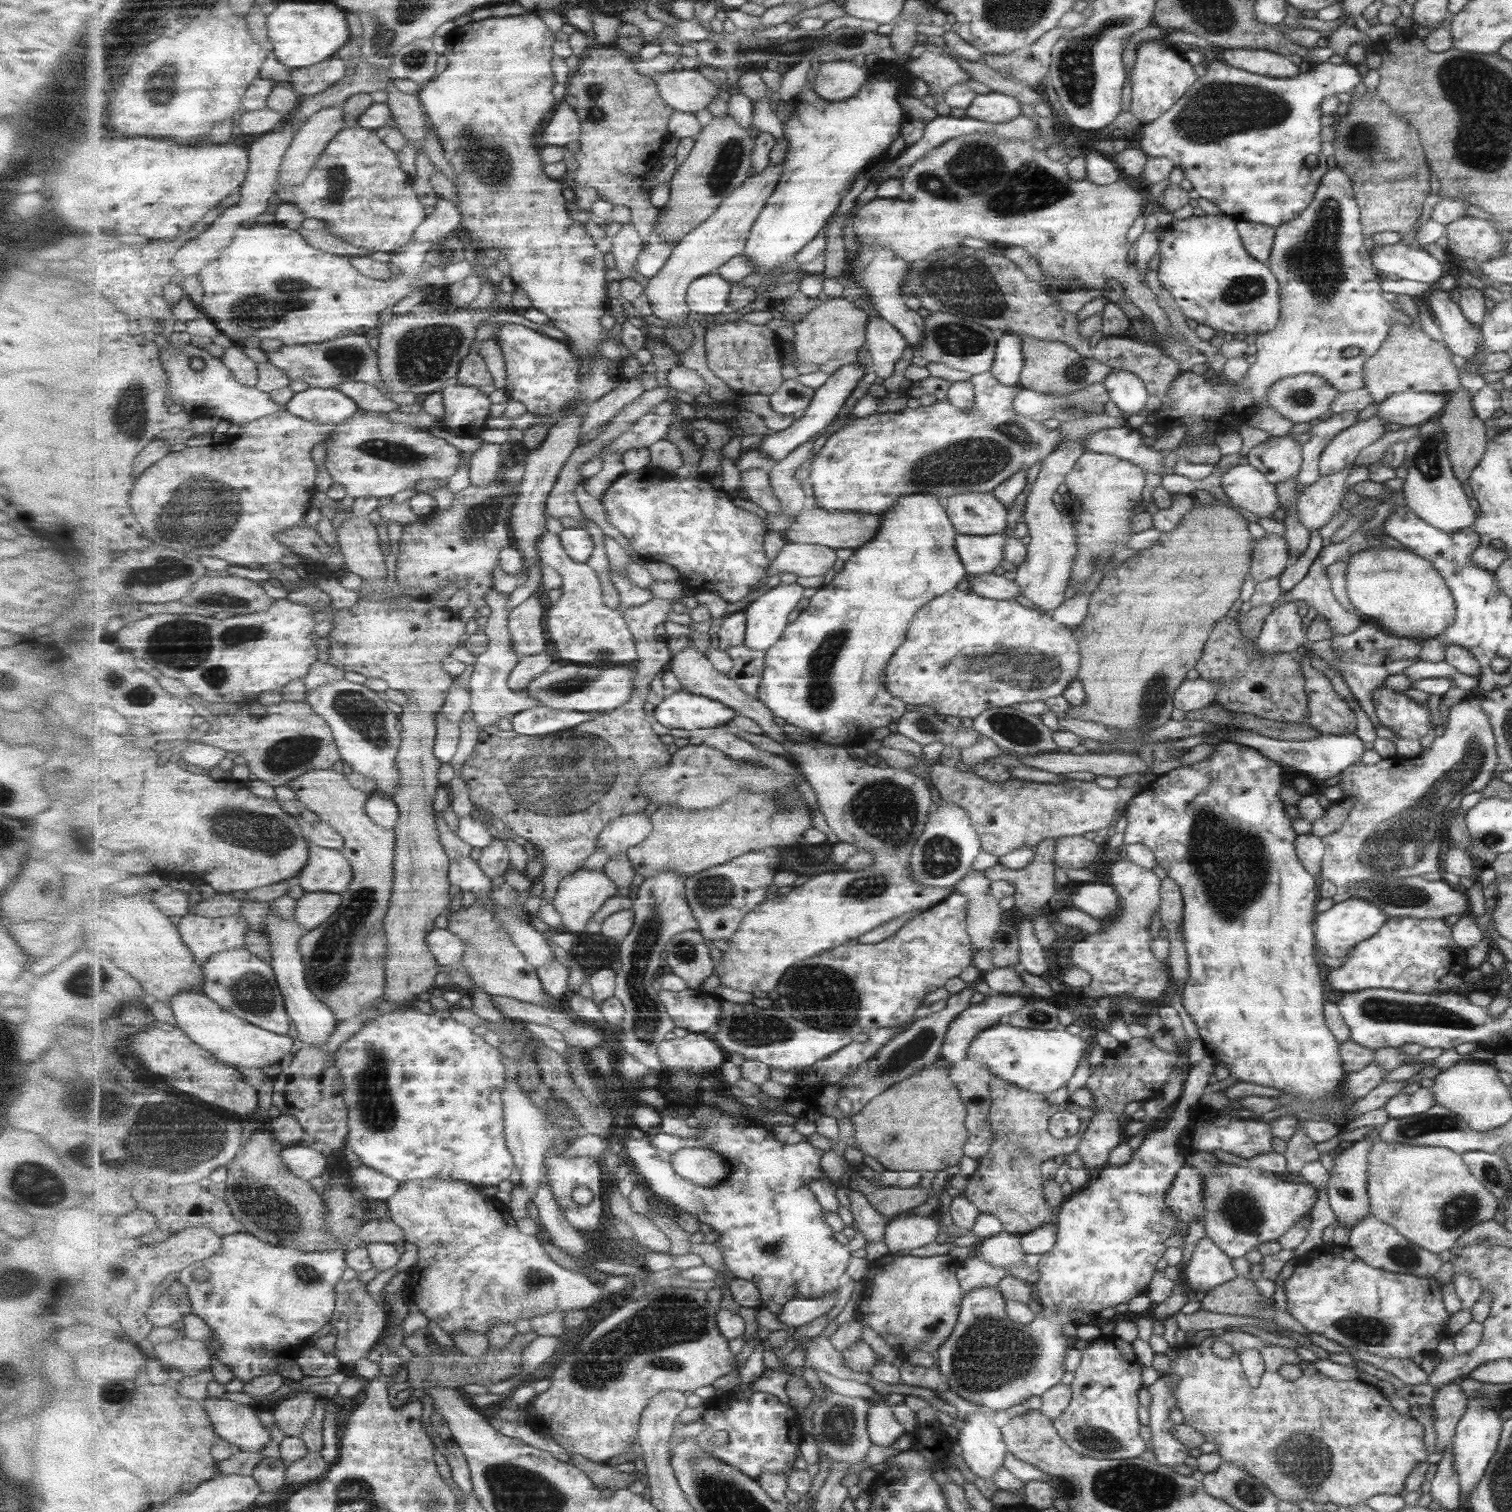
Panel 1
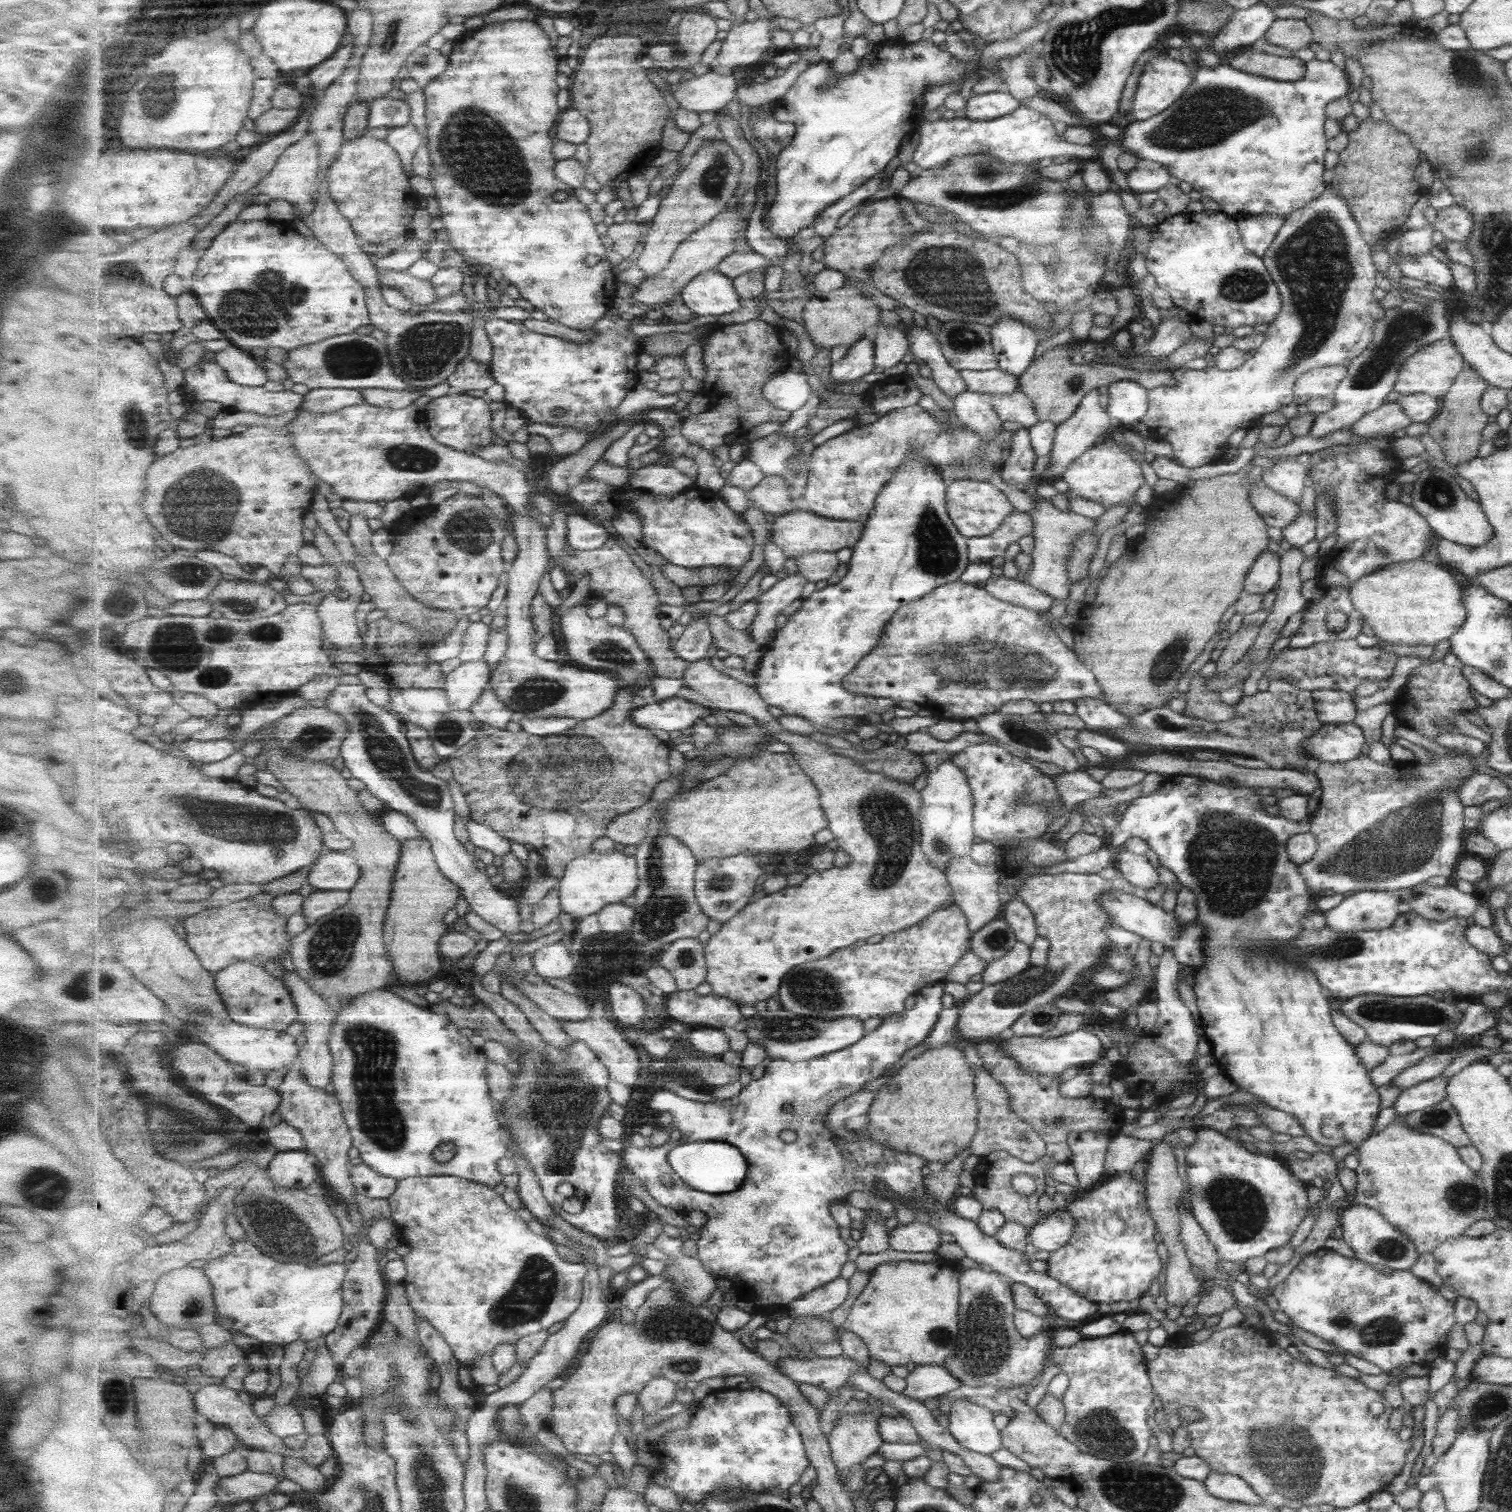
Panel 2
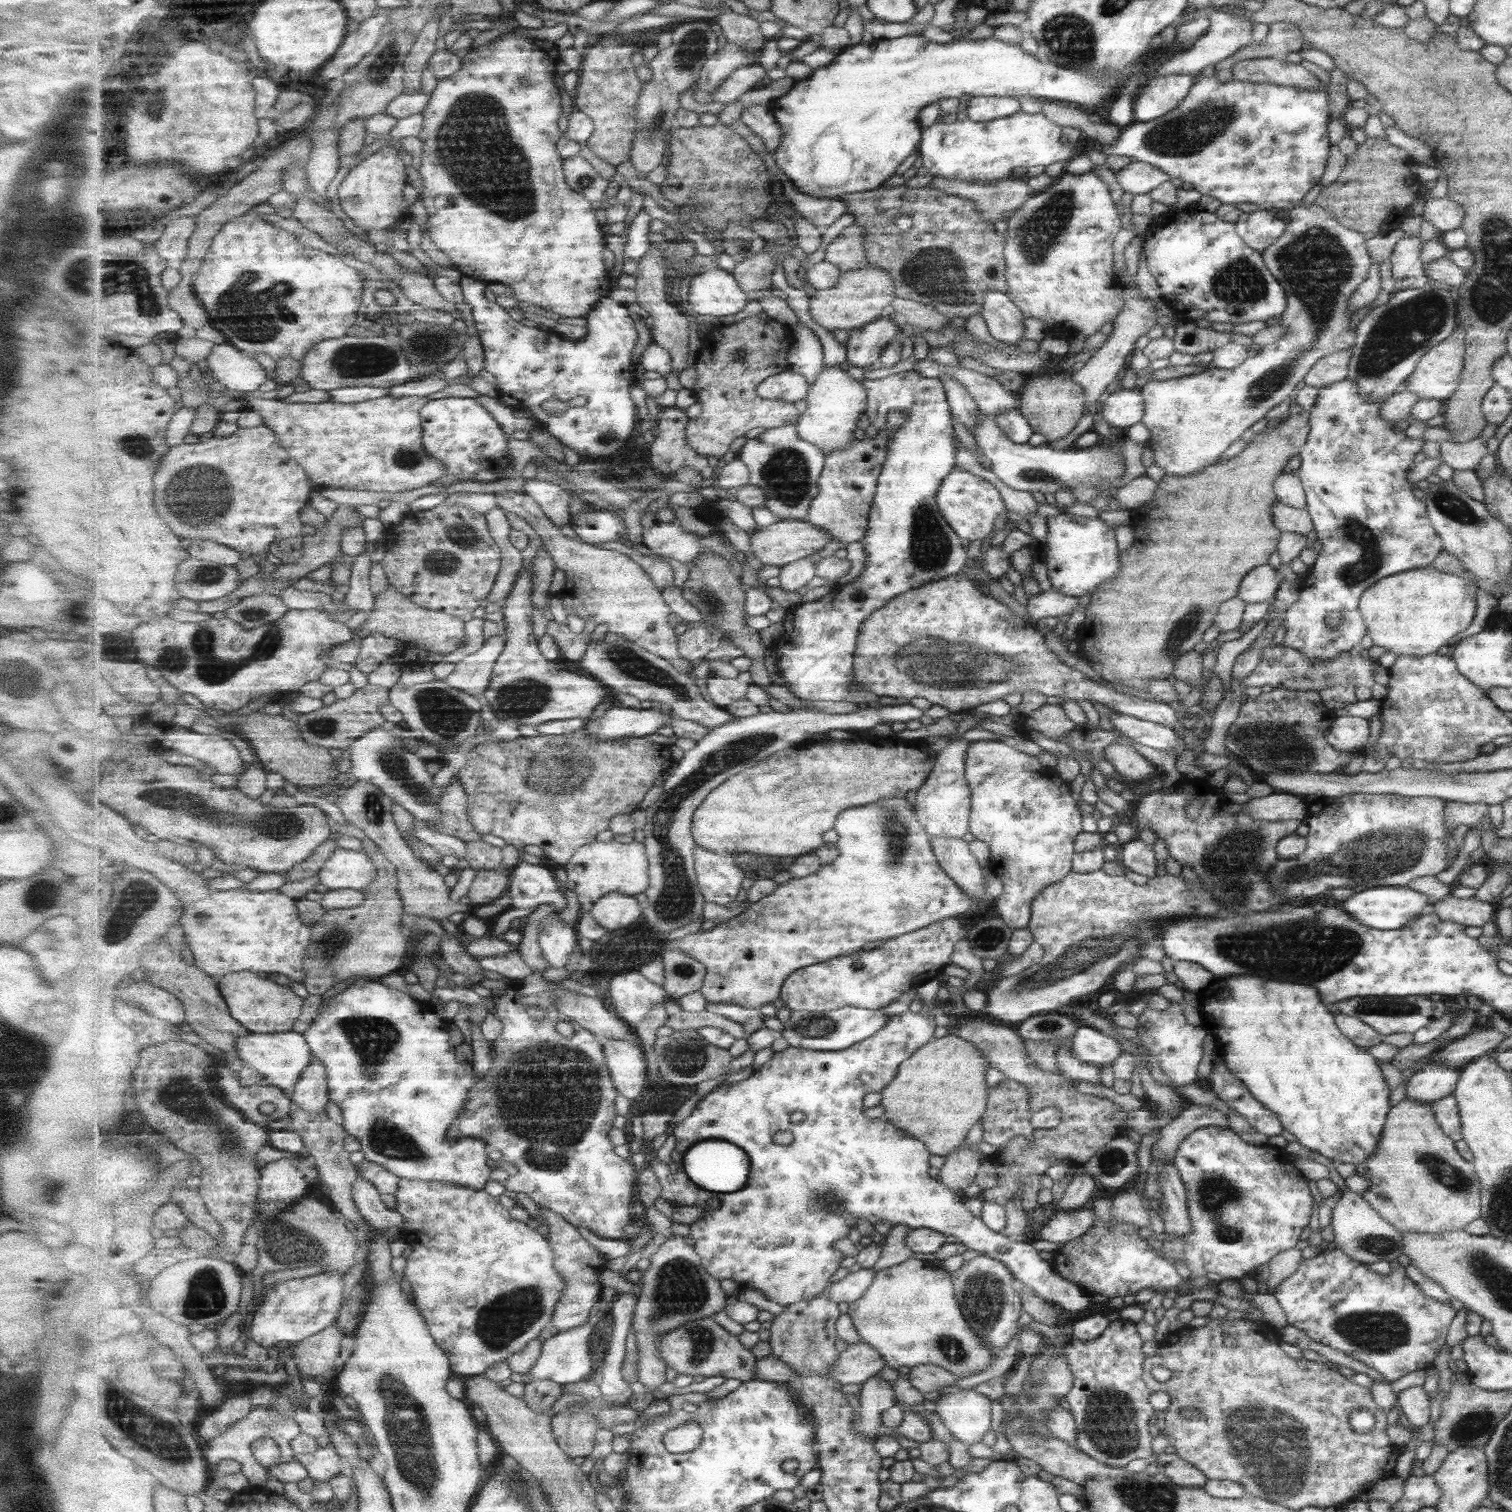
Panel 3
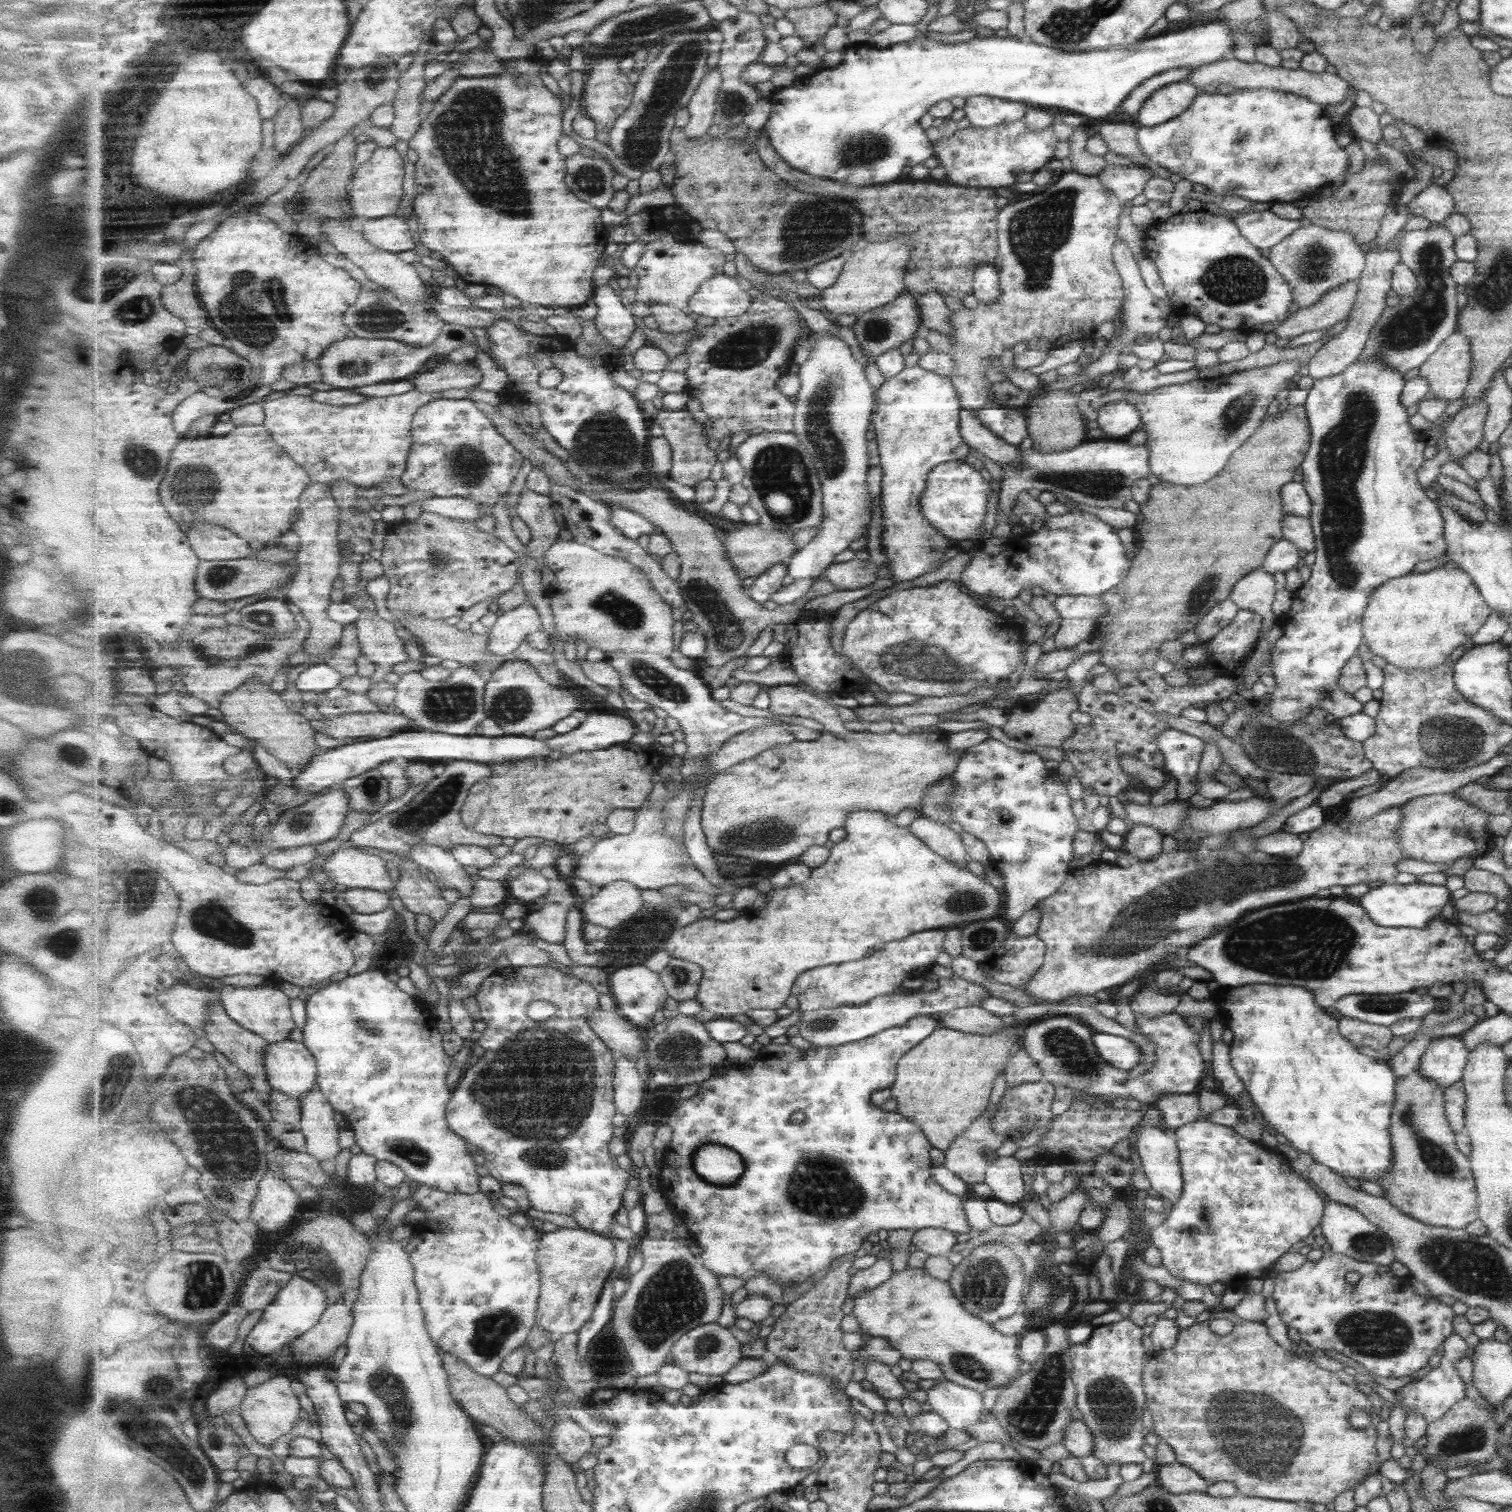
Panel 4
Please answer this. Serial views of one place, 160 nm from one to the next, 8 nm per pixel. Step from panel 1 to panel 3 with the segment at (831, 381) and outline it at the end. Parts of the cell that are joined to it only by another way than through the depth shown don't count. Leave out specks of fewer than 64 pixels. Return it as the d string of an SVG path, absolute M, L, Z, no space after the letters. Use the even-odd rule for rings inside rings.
M885 313L879 320L867 324L864 328L857 328L846 344L848 348L847 364L859 368L869 368L871 364L879 362L887 345L902 337L897 323Z

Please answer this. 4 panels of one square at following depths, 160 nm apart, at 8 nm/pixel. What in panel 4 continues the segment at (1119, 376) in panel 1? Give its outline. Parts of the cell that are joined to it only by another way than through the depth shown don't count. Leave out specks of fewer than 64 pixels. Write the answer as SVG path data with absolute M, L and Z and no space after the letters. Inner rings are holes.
M1127 400L1105 403L1096 413L1097 428L1105 434L1105 439L1125 439L1140 423L1137 409Z

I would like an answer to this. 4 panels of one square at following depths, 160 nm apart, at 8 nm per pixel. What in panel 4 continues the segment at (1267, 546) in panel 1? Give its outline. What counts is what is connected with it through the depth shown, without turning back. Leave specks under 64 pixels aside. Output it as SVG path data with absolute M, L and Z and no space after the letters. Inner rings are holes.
M1262 565L1242 576L1231 587L1228 599L1241 610L1248 610L1260 616L1258 634L1266 634L1279 619L1271 612L1270 606L1275 594L1273 576L1262 569Z

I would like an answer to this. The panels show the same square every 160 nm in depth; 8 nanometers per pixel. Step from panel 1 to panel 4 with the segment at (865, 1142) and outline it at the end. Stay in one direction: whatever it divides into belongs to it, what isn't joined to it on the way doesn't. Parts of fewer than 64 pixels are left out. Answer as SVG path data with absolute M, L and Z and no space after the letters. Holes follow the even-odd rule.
M1041 1006L1018 1008L1008 1018L1007 1025L992 1035L938 1027L900 1060L897 1080L890 1088L892 1098L897 1102L895 1112L916 1122L935 1149L949 1150L957 1137L986 1112L993 1092L993 1080L1003 1074L1011 1055L1020 1049L1015 1036L1017 1024L1027 1026L1036 1021L1035 1018L1039 1020L1041 1012Z

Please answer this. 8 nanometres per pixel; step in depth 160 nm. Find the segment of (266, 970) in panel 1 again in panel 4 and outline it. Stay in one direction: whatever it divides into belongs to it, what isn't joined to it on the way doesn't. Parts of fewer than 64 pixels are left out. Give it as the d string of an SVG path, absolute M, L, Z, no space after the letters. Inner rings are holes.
M265 984L255 987L233 987L225 985L220 990L220 1002L223 1003L228 1015L236 1020L243 1028L265 1037L270 1043L287 1040L291 1032L296 1029L294 1018L292 1017L292 1000L289 996L278 989L278 987L268 987Z

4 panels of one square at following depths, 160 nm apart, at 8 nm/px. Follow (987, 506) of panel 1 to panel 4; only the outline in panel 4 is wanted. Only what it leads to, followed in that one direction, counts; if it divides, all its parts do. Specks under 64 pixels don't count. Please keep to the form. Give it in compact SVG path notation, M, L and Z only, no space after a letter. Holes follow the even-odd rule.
M953 460L933 468L920 498L920 509L922 515L949 540L974 541L979 538L977 530L983 526L987 514L989 494L991 486L979 470L975 470L971 464L966 464L963 460Z

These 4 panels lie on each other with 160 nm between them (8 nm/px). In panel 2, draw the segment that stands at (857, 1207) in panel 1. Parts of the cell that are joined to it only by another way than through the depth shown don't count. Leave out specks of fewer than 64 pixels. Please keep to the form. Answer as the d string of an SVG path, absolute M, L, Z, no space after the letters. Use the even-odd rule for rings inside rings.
M876 1209L867 1210L867 1218L863 1222L861 1239L858 1248L863 1254L879 1254L890 1248L890 1234L887 1234L886 1220L879 1216Z

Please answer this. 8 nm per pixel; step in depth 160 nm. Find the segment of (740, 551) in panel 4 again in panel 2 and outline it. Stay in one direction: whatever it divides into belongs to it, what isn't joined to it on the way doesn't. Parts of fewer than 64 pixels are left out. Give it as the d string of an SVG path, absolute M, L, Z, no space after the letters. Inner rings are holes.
M793 510L783 516L775 517L771 525L772 534L770 540L783 549L788 559L799 558L812 552L835 553L841 548L856 546L863 534L865 524L862 522L847 522L846 520L831 520L817 513Z

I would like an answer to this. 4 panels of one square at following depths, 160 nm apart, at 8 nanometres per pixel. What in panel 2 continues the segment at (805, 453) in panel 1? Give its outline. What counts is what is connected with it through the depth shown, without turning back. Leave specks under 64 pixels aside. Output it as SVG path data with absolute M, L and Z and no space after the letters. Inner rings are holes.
M781 476L765 477L749 493L749 500L753 506L775 517L786 515L795 510L789 485Z

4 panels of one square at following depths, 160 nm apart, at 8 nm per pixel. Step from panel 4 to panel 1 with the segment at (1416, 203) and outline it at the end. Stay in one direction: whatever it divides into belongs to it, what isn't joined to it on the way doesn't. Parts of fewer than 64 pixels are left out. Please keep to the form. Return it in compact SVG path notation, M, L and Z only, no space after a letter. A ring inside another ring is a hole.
M1473 217L1449 222L1445 226L1444 236L1447 250L1459 256L1459 259L1491 259L1501 256L1501 250L1505 250L1507 246L1503 245L1489 221Z

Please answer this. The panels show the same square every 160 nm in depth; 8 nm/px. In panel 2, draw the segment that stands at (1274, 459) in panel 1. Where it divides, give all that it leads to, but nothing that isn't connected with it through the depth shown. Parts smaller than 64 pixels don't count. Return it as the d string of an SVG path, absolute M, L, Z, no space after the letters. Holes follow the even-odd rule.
M1295 456L1274 461L1271 468L1259 472L1261 482L1275 494L1280 494L1297 504L1301 490L1308 482L1305 478L1306 465L1298 464Z

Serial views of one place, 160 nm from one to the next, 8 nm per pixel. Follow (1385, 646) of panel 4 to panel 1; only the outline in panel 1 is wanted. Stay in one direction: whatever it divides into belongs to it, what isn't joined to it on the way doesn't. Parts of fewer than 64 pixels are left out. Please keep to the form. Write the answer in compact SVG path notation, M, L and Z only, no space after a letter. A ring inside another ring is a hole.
M1391 547L1384 548L1373 548L1373 549L1364 549L1359 552L1356 552L1351 558L1344 558L1346 561L1346 571L1345 571L1345 580L1344 585L1347 598L1349 602L1353 605L1355 610L1359 610L1360 616L1367 616L1367 620L1375 622L1376 626L1385 633L1388 633L1391 636L1396 636L1397 638L1411 638L1418 639L1419 641L1424 641L1425 639L1435 638L1438 634L1441 634L1452 622L1455 616L1454 602L1447 588L1447 585L1444 583L1441 575L1432 567L1432 564L1428 560L1423 560L1420 556L1413 554L1407 550L1395 549Z

